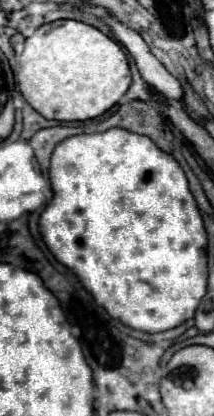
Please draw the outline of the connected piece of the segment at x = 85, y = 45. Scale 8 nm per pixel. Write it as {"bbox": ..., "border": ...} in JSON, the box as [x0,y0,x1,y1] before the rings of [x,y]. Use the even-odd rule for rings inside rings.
{"bbox":[17,21,131,121],"border":[[[53,21],[41,25],[27,41],[19,57],[17,83],[25,101],[45,119],[55,121],[85,121],[109,111],[131,85],[131,71],[119,43],[101,33],[97,27],[81,21]]]}

